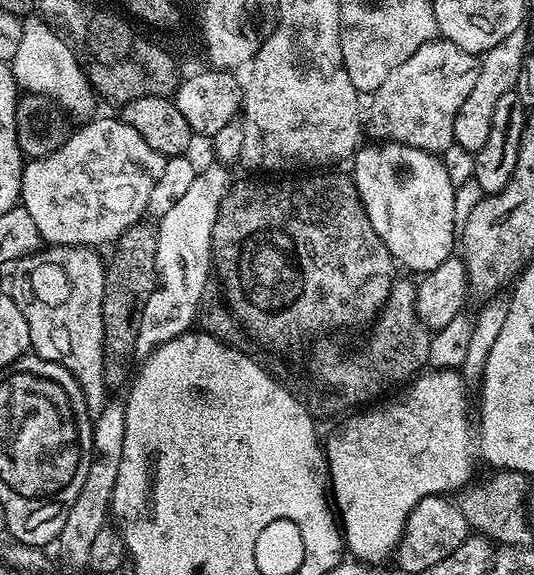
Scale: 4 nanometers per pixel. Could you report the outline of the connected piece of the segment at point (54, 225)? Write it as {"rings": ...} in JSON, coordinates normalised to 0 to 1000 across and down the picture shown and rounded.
{"rings":[[[213,203],[213,207],[174,207],[161,210],[170,210],[170,214],[157,216],[148,228],[133,226],[103,263],[94,263],[73,277],[54,278],[41,292],[39,358],[49,360],[52,370],[67,384],[67,393],[79,407],[81,417],[109,433],[144,433],[148,430],[184,433],[189,431],[189,423],[212,424],[242,395],[258,388],[275,372],[281,344],[285,343],[285,329],[290,325],[292,315],[300,315],[300,301],[307,301],[313,271],[292,266],[292,259],[285,259],[285,252],[277,252],[277,245],[270,245],[270,238],[262,238],[262,231],[255,231],[255,224],[247,224],[247,217],[240,217],[225,203]]]}

